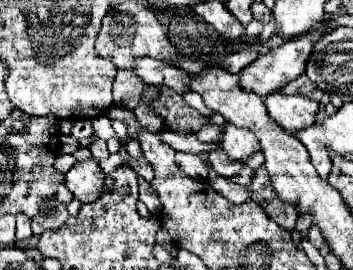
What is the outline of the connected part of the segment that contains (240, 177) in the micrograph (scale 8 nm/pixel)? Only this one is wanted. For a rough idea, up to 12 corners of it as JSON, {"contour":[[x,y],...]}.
{"contour":[[252,168],[240,170],[232,176],[234,184],[248,188],[252,184],[256,170]]}

